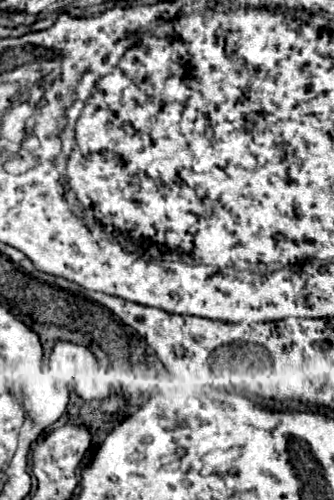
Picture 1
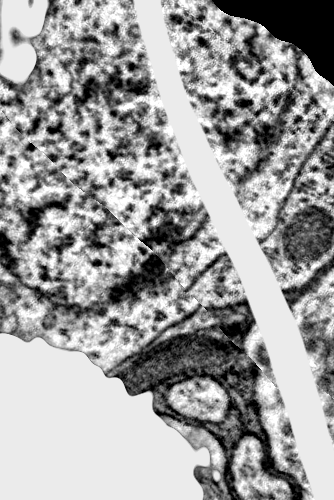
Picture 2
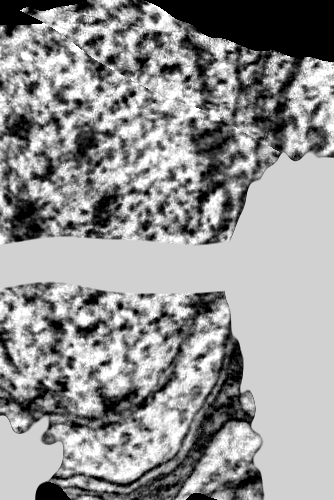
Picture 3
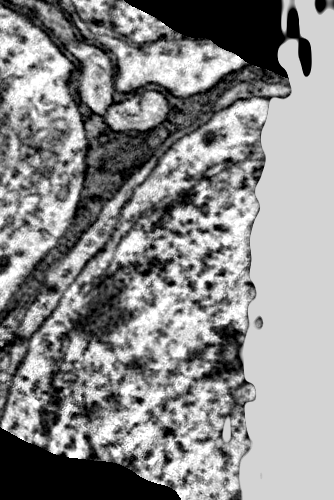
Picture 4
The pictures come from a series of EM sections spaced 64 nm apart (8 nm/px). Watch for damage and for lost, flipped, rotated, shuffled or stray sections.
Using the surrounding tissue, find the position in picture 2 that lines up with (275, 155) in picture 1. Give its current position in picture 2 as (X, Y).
(139, 97)

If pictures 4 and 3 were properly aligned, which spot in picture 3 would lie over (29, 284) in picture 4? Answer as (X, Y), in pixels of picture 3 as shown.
(266, 135)

